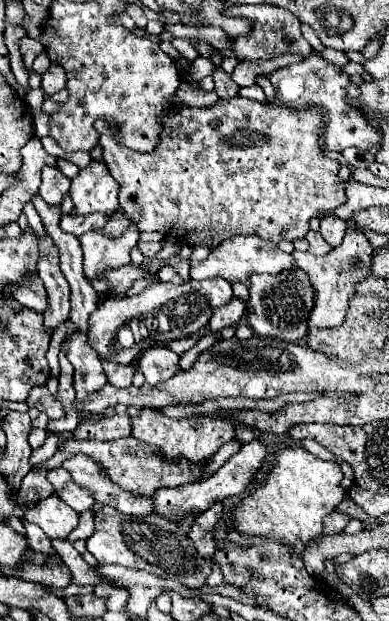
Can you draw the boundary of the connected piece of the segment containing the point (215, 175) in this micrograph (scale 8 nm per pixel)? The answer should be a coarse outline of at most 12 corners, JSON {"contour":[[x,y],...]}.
{"contour":[[175,106],[99,144],[139,230],[299,240],[345,204],[319,110]]}

